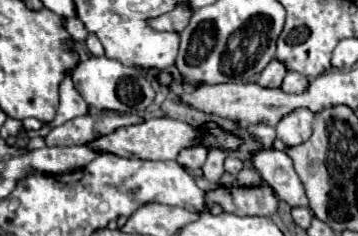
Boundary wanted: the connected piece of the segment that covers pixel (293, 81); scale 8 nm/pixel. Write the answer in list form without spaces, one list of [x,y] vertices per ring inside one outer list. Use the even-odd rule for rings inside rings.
[[[293,71],[287,73],[287,77],[285,77],[283,85],[281,85],[281,89],[285,93],[305,93],[307,87],[309,87],[309,79],[299,75],[299,73],[293,73]]]

